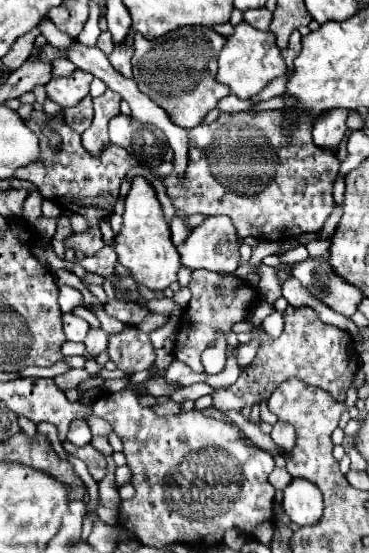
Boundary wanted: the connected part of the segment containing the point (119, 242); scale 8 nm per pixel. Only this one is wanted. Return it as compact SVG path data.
M135 176L131 180L131 190L125 198L125 214L123 214L123 228L115 238L115 252L117 260L131 270L133 278L147 286L149 290L163 290L177 280L177 272L181 268L179 252L171 242L169 224L163 218L161 204L157 200L155 188L143 178Z

